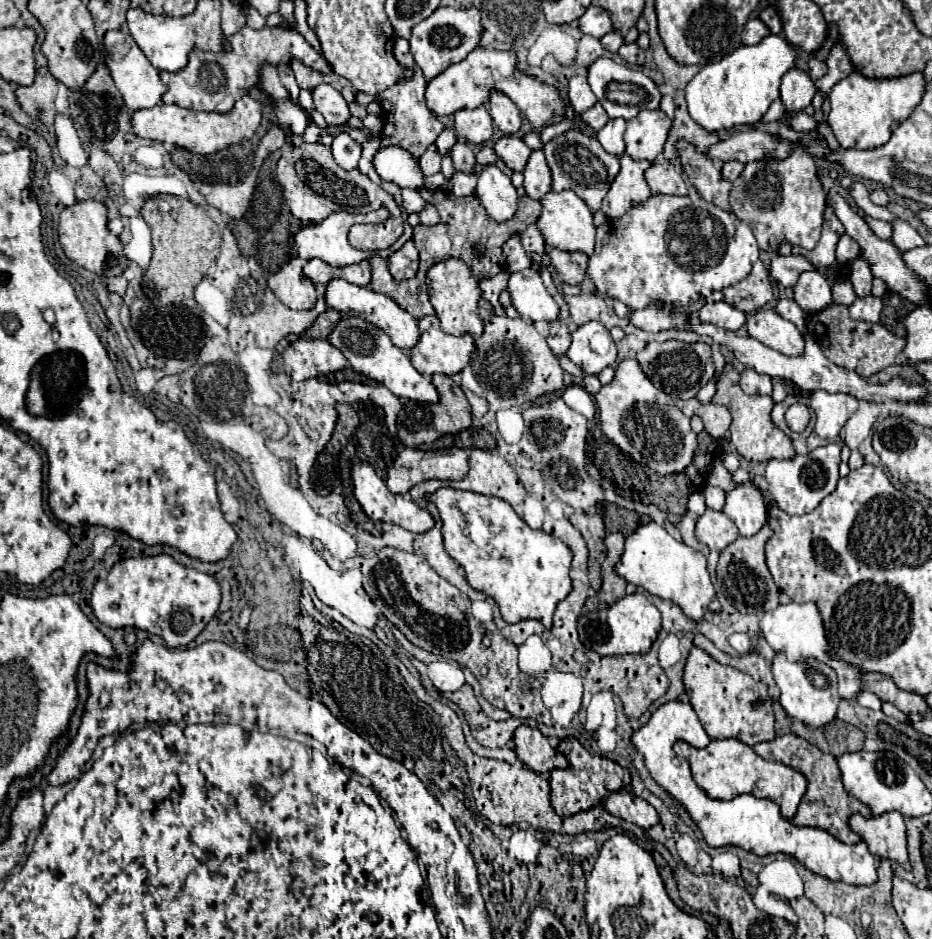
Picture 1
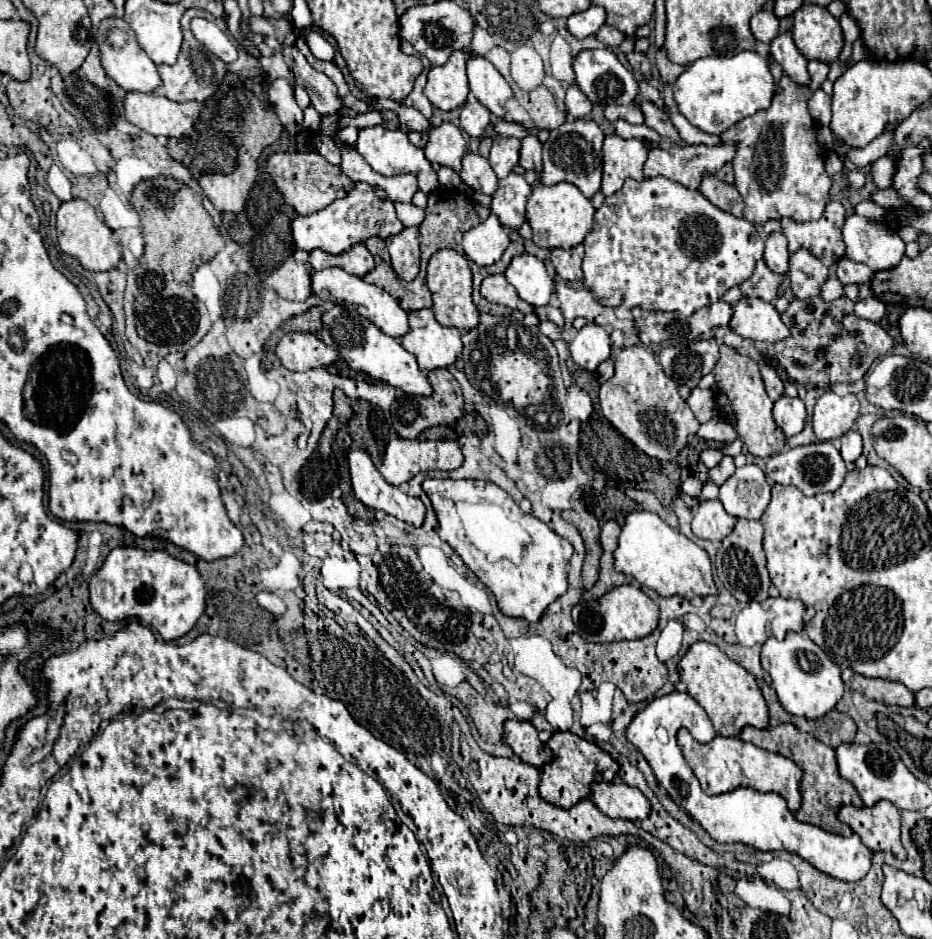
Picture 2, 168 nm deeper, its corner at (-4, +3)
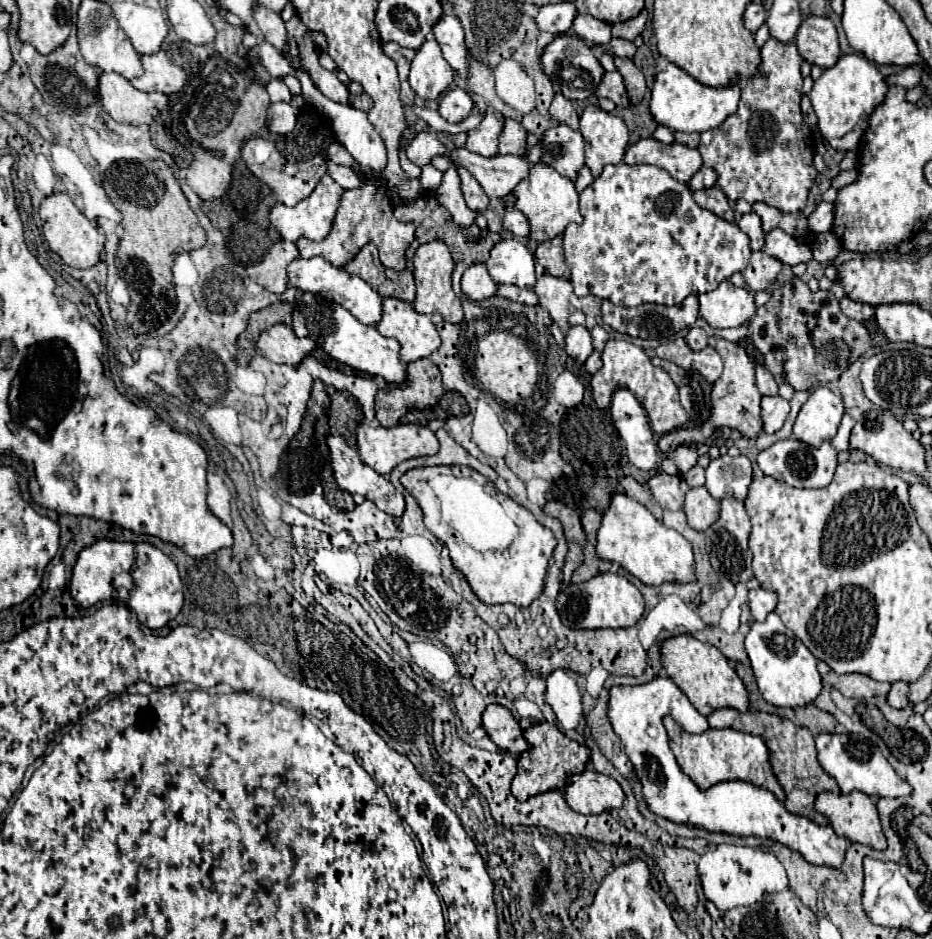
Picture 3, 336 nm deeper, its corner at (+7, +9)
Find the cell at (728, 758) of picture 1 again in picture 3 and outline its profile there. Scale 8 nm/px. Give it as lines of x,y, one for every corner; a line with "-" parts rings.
665,717
663,725
667,729
669,747
677,759
679,767
683,769
683,773
687,773
693,779
693,783
699,789
709,789
711,785
721,783
721,781
741,779
741,781
747,781
755,787
769,789
779,801
785,799
785,793
771,771
769,751
767,751
761,737
749,735
743,731
735,731
735,729
707,729
701,735
693,735
693,733
687,733
671,717

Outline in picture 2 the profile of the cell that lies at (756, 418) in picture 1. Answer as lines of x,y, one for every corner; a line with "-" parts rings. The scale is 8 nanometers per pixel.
722,345
720,359
714,367
714,375
716,375
718,389
722,389
722,393
728,397
728,401
732,405
732,411
736,413
736,419
738,419
736,431
738,431
742,443
746,445
748,453
754,457
770,457
770,455
780,453
786,445
786,437
784,437
784,431
776,425
774,417
772,417
772,399
764,391
764,383
760,379
758,365
750,357
740,355
736,349

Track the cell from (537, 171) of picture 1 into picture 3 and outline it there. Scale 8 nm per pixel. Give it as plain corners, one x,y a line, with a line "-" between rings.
505,119
505,125
499,135
499,153
525,155
525,137
527,137
527,131
517,121

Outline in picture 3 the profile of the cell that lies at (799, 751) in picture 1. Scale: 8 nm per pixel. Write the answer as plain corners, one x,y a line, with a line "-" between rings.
723,707
723,709
715,709
709,717
707,717
711,729
737,729
737,731
745,731
751,735
759,735
767,749
769,749
769,763
773,767
773,773
777,777
777,781
781,783
783,791
785,791
785,807
787,811
795,813
795,815
803,815
811,821
815,821
817,825
827,825
829,821
819,815
813,807
817,793
821,791
833,791
837,793
839,787
835,783
833,777
829,777
819,761
817,761
817,749
815,749
815,739
811,735
811,731
807,727
797,727
793,721
785,719
785,717
777,717
771,713
761,713
761,711
747,711
747,713
739,713
737,709
731,707

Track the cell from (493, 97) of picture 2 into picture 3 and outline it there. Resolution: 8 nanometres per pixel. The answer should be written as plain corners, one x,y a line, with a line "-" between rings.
443,13
431,27
437,43
441,45
447,63
461,75
467,77
467,51
463,41
463,27
455,15

